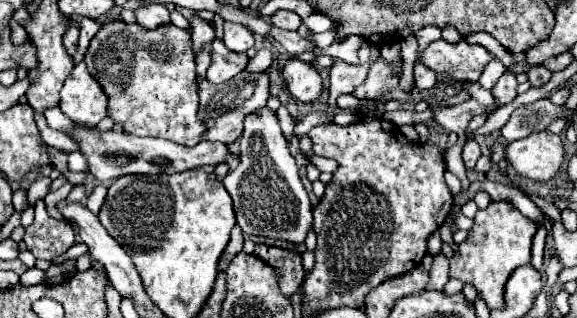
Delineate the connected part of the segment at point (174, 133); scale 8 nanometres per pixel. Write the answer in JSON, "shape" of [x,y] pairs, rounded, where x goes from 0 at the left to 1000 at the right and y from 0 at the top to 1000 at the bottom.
{"shape":[[[211,63],[187,69],[156,126],[146,195],[187,302],[187,365],[222,421],[291,434],[319,459],[350,447],[354,384],[343,371],[343,239],[326,94],[302,75],[256,94]]]}

